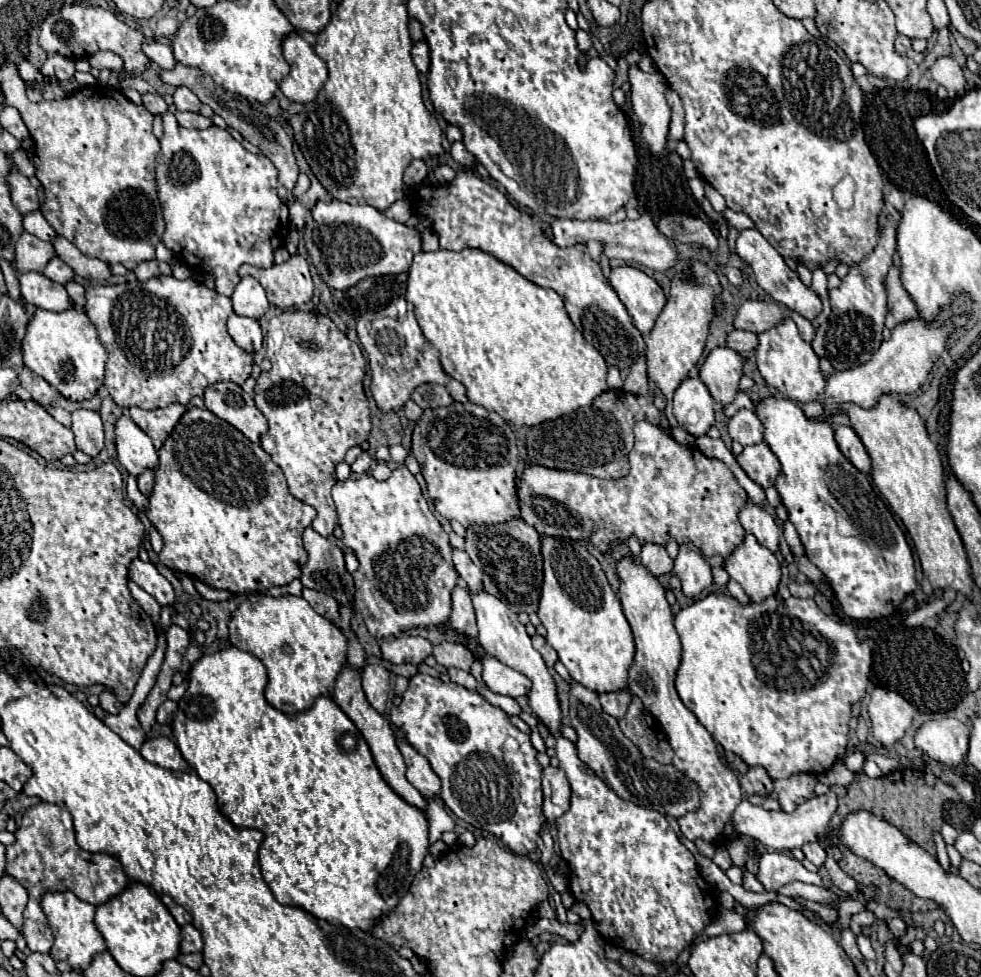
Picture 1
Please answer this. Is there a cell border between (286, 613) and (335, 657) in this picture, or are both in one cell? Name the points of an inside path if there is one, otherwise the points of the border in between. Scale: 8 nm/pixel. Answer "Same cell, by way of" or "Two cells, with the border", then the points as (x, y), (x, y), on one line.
Same cell, by way of (310, 641), (319, 641)

